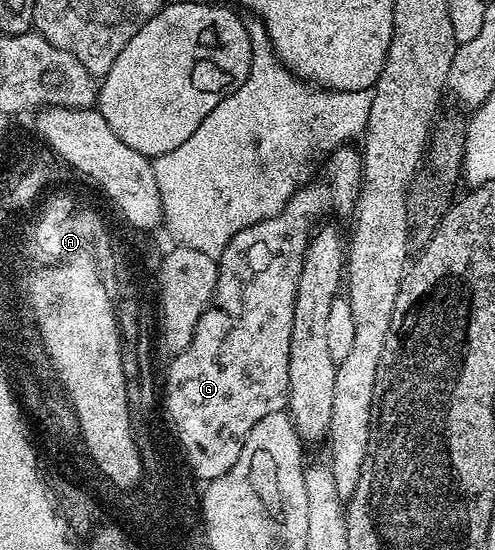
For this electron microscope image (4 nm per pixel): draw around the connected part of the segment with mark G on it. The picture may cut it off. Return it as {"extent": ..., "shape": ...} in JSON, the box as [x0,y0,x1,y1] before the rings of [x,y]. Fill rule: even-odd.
{"extent":[162,143,364,479],"shape":[[[345,143],[327,156],[328,177],[301,184],[294,196],[278,215],[262,219],[234,235],[226,243],[226,251],[218,259],[216,290],[208,310],[194,327],[194,339],[186,351],[175,354],[168,365],[168,374],[162,383],[162,407],[172,413],[180,437],[188,447],[192,465],[204,477],[218,479],[238,463],[246,435],[254,431],[258,419],[285,412],[288,408],[290,387],[290,327],[294,323],[294,303],[298,295],[298,279],[302,275],[304,252],[312,239],[316,217],[331,213],[351,214],[360,198],[364,179],[364,163],[359,148],[351,149]]]}

